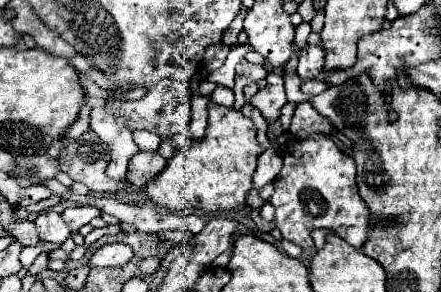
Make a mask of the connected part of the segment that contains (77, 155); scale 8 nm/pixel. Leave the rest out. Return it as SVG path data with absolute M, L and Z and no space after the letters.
M86 131L80 139L70 141L64 151L60 151L62 171L70 173L74 181L88 185L98 193L116 193L128 189L126 179L110 179L106 175L106 163L110 161L110 151L106 143L100 141L94 131Z

